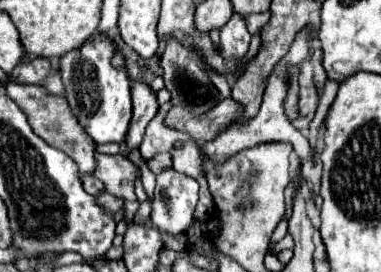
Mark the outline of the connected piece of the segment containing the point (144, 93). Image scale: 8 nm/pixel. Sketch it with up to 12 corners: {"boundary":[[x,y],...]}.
{"boundary":[[131,85],[133,119],[125,157],[139,149],[145,127],[159,111],[149,85]]}

